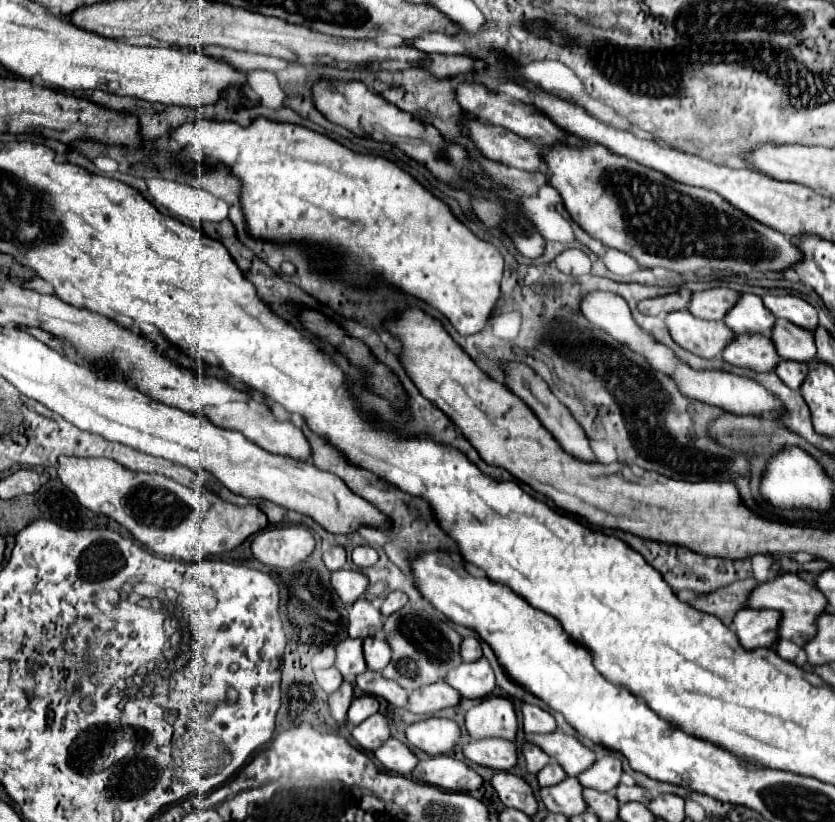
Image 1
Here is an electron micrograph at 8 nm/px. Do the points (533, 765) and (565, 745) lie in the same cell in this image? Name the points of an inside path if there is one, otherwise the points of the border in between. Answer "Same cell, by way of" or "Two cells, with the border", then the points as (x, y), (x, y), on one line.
Two cells, with the border (527, 741), (531, 742), (532, 744), (537, 744), (544, 752), (546, 752), (546, 754), (548, 754), (548, 756), (550, 756), (552, 760)

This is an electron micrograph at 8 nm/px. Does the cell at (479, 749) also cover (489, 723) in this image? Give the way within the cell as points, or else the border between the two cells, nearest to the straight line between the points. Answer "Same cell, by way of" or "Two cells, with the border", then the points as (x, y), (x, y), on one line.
Two cells, with the border (471, 739), (479, 740), (488, 739), (489, 737), (492, 737), (506, 739), (510, 740), (510, 742), (514, 742)

